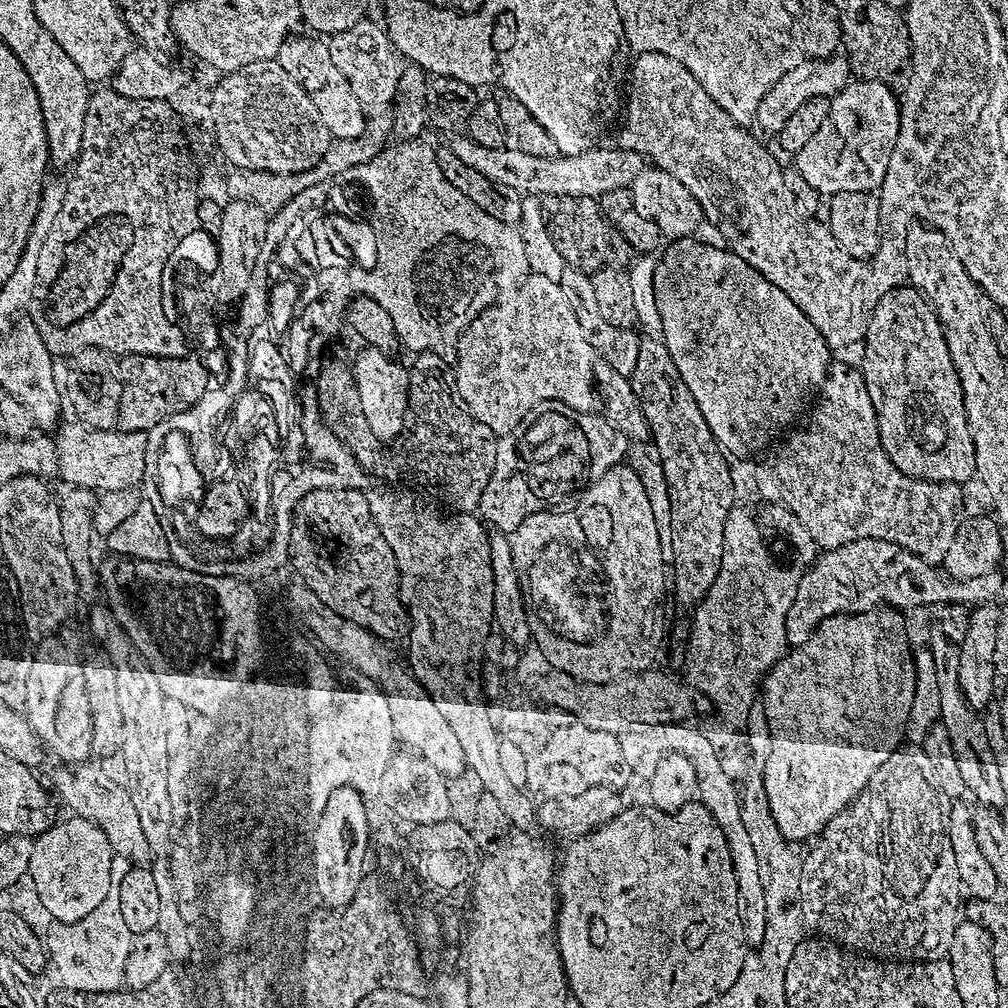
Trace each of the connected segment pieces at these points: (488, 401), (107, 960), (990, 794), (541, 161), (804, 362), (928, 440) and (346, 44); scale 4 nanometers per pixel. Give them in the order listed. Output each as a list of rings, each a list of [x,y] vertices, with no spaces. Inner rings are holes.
[[[529,274],[516,285],[511,294],[505,295],[503,298],[496,301],[475,316],[467,326],[464,327],[464,332],[458,338],[456,343],[456,358],[454,361],[454,387],[456,394],[459,396],[461,392],[476,392],[476,404],[472,404],[472,400],[468,400],[468,396],[461,396],[460,402],[467,408],[468,413],[478,422],[485,424],[490,431],[497,434],[509,432],[514,426],[518,426],[518,422],[528,413],[530,409],[539,404],[544,404],[548,400],[554,402],[562,402],[566,406],[570,406],[579,412],[592,412],[592,396],[594,400],[594,381],[592,378],[592,364],[597,359],[597,355],[592,351],[590,342],[586,342],[585,336],[582,334],[582,329],[578,326],[578,318],[574,318],[574,314],[570,310],[566,298],[562,294],[559,283],[555,279],[547,280],[544,276],[535,276]]]
[[[110,890],[86,918],[73,924],[59,922],[46,933],[47,959],[56,967],[56,976],[63,987],[75,992],[115,992],[123,985],[124,966],[133,933],[122,918],[119,891]]]
[[[933,631],[932,637],[926,641],[926,647],[934,658],[937,670],[939,701],[941,712],[938,723],[950,734],[950,746],[954,750],[954,762],[958,764],[958,771],[962,774],[964,792],[988,809],[999,809],[1003,802],[1001,779],[998,776],[998,764],[995,762],[994,752],[990,748],[989,739],[983,725],[983,715],[977,709],[969,708],[960,693],[958,686],[958,658],[960,649],[950,642],[942,633]]]
[[[466,134],[453,135],[446,145],[459,160],[481,172],[488,180],[508,186],[521,196],[536,194],[538,198],[556,196],[599,199],[599,196],[610,190],[631,187],[634,177],[646,166],[644,157],[636,151],[619,146],[610,148],[603,144],[583,151],[582,154],[570,156],[528,154],[505,145],[486,147],[474,142]]]
[[[692,238],[672,242],[667,246],[669,248],[663,249],[664,257],[661,258],[660,265],[657,266],[656,273],[652,276],[653,294],[651,293],[654,297],[654,311],[660,315],[658,328],[659,331],[664,331],[662,333],[664,345],[670,350],[670,358],[674,358],[674,366],[678,366],[678,374],[682,374],[682,382],[686,382],[690,394],[694,394],[694,402],[698,402],[698,410],[702,410],[702,418],[706,418],[706,426],[710,426],[721,449],[732,458],[748,456],[751,452],[766,447],[771,442],[772,436],[779,434],[780,428],[787,429],[793,423],[791,420],[800,411],[802,411],[801,413],[805,411],[806,405],[813,399],[817,389],[823,385],[824,376],[828,373],[830,363],[828,343],[824,341],[822,334],[818,334],[814,322],[810,322],[810,318],[782,290],[776,289],[731,250],[725,250],[723,247],[715,248],[709,244],[697,244]]]
[[[911,286],[887,292],[868,318],[868,328],[864,331],[862,341],[863,348],[862,371],[866,390],[874,406],[882,450],[890,458],[892,467],[913,480],[931,480],[933,484],[967,485],[967,480],[976,476],[976,451],[966,418],[962,386],[950,358],[950,346],[946,346],[940,319],[925,296]]]
[[[366,18],[349,30],[340,31],[327,43],[334,68],[347,79],[352,93],[365,109],[394,102],[401,73],[399,59],[387,31],[377,21],[370,20]]]

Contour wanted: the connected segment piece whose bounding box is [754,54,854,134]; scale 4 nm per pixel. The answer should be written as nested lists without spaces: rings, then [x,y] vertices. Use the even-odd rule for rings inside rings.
[[[844,54],[827,56],[824,60],[804,58],[799,64],[785,67],[783,74],[775,77],[771,81],[773,84],[764,88],[762,102],[754,105],[757,126],[764,132],[779,134],[782,126],[786,126],[790,114],[794,114],[794,110],[798,110],[798,106],[810,102],[810,98],[822,96],[832,98],[837,92],[841,92],[847,87],[853,76],[852,65],[847,55]]]

